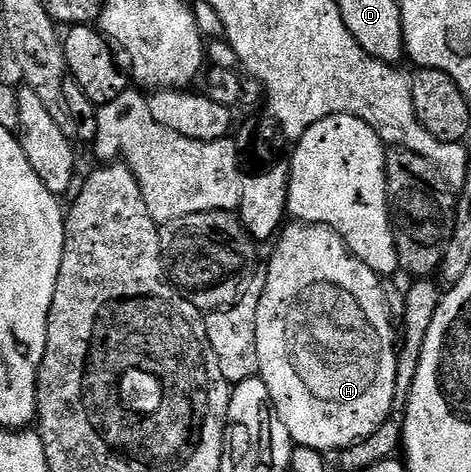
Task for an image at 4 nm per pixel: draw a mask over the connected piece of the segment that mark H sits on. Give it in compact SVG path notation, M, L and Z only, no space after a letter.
M291 221L280 230L274 240L275 252L267 263L267 280L262 280L263 292L257 305L257 357L259 358L258 378L265 381L275 406L277 417L281 417L281 425L289 429L289 437L295 447L308 447L324 453L338 453L346 447L357 445L365 437L377 433L381 425L391 416L393 397L397 389L397 331L391 322L391 314L387 308L387 292L384 280L365 261L361 261L345 245L342 237L333 229L319 227L315 223Z

